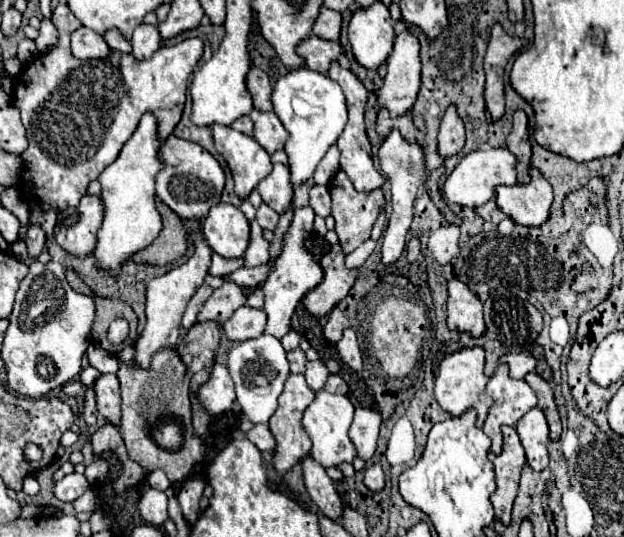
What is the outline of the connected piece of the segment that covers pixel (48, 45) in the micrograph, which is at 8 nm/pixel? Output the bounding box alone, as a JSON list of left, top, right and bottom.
[35,18,57,52]

